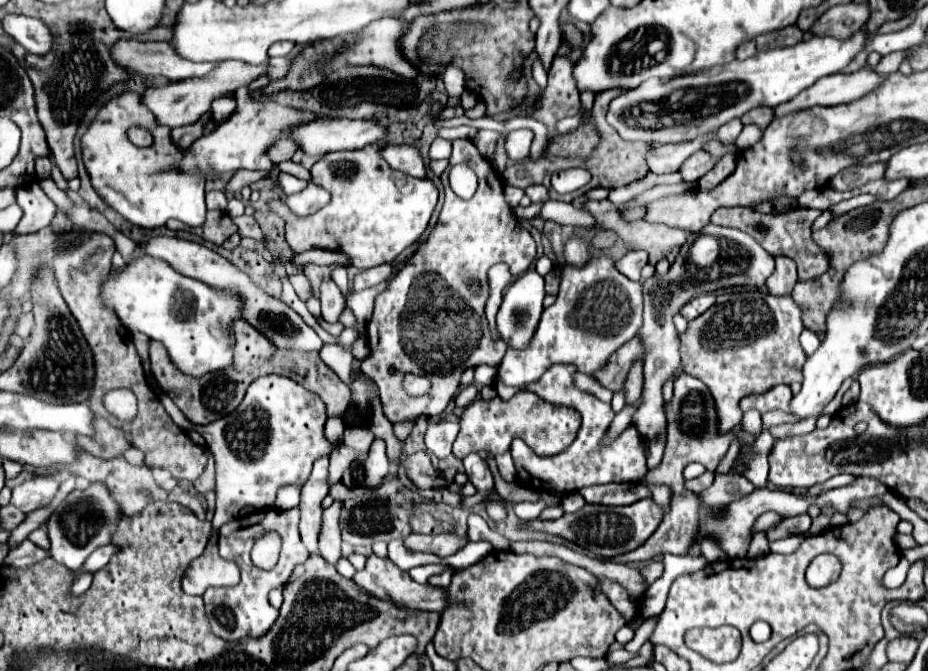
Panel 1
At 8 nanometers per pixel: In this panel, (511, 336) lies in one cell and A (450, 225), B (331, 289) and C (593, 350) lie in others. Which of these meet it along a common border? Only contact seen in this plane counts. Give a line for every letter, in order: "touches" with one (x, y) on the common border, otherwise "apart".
A: touches (503, 340)
B: apart
C: touches (532, 336)

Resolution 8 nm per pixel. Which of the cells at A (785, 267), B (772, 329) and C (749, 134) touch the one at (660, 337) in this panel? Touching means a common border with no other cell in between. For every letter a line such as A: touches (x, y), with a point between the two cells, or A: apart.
A: touches (771, 273)
B: touches (679, 347)
C: apart

